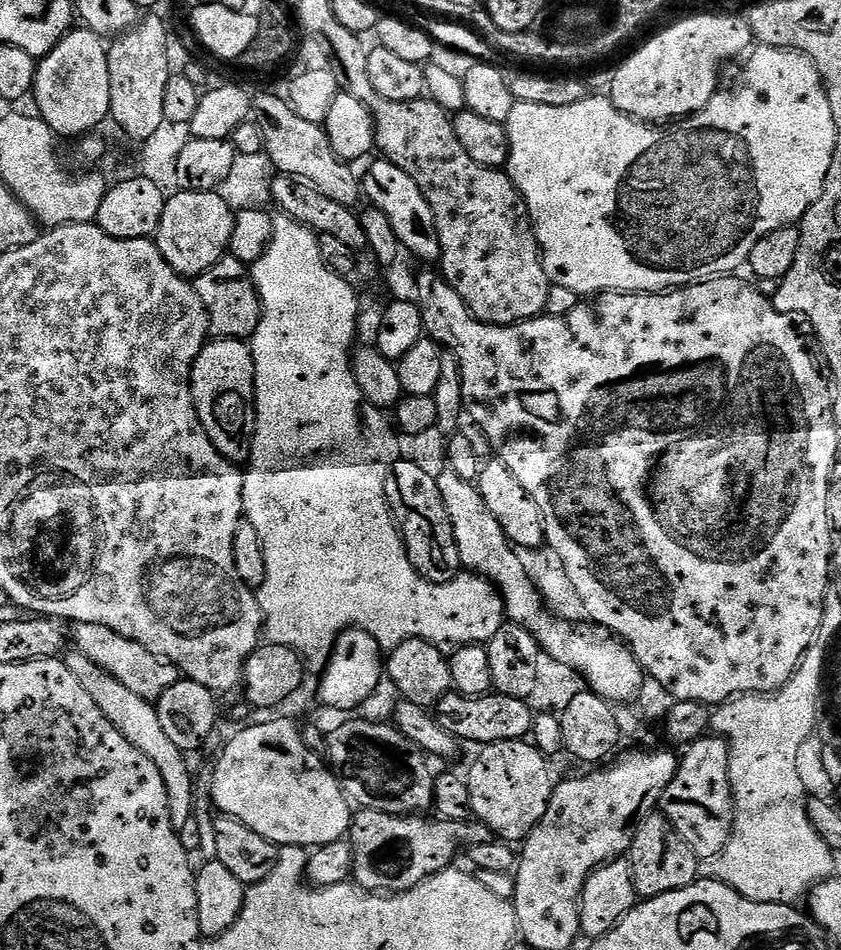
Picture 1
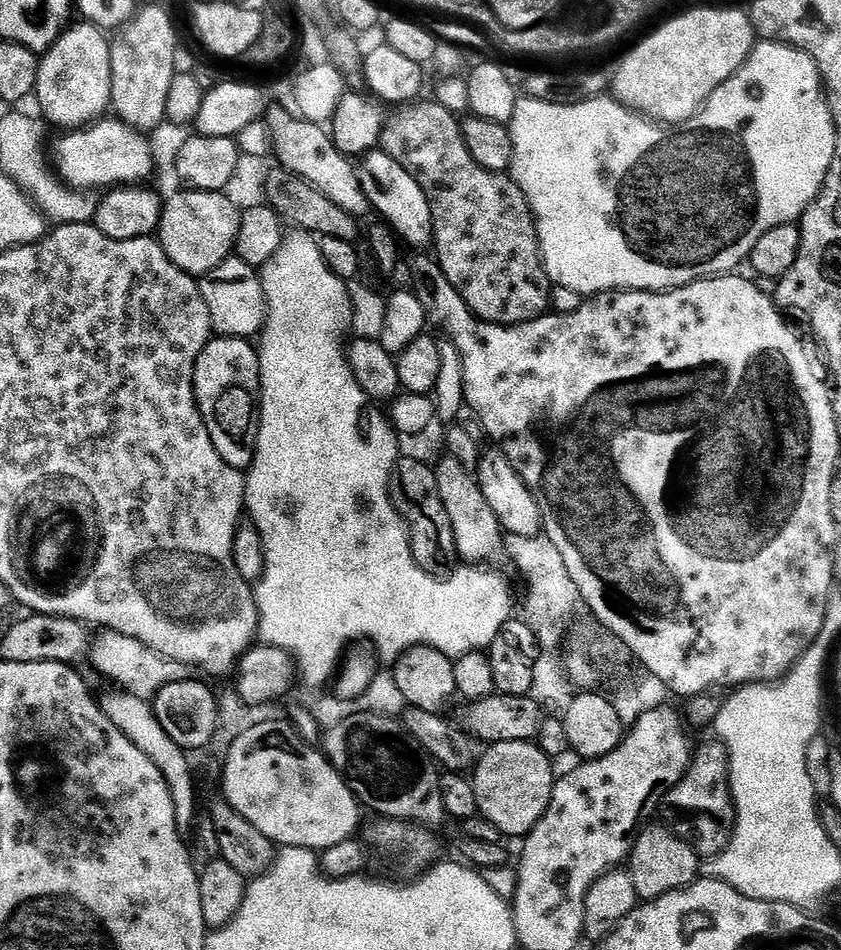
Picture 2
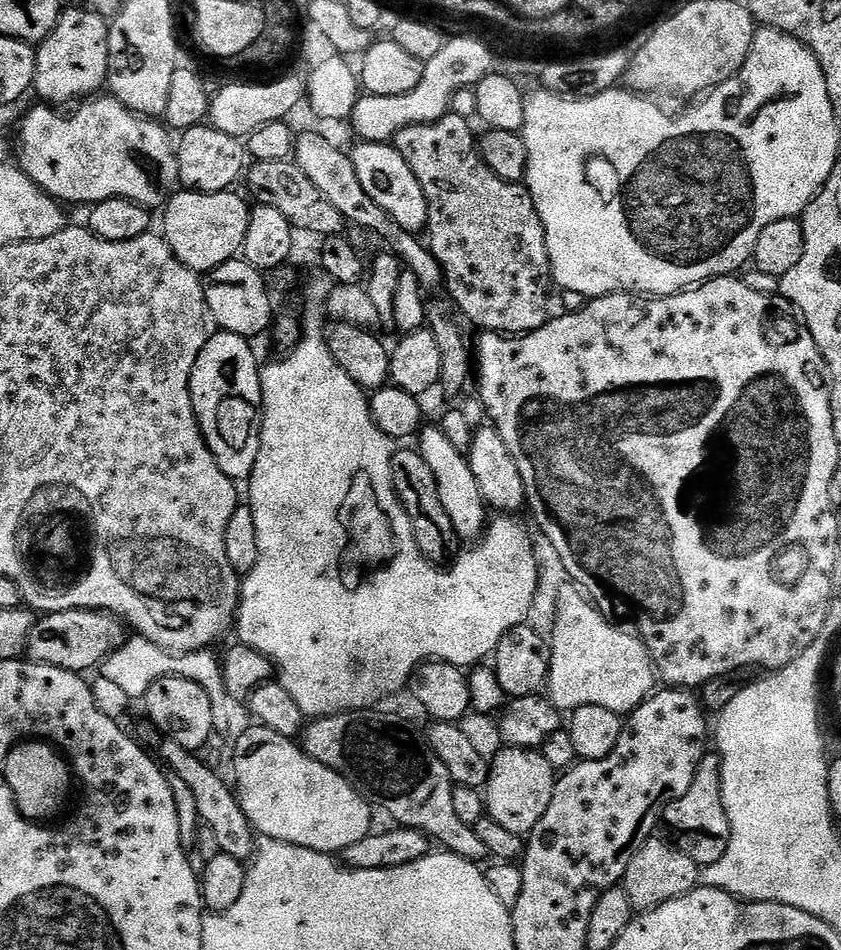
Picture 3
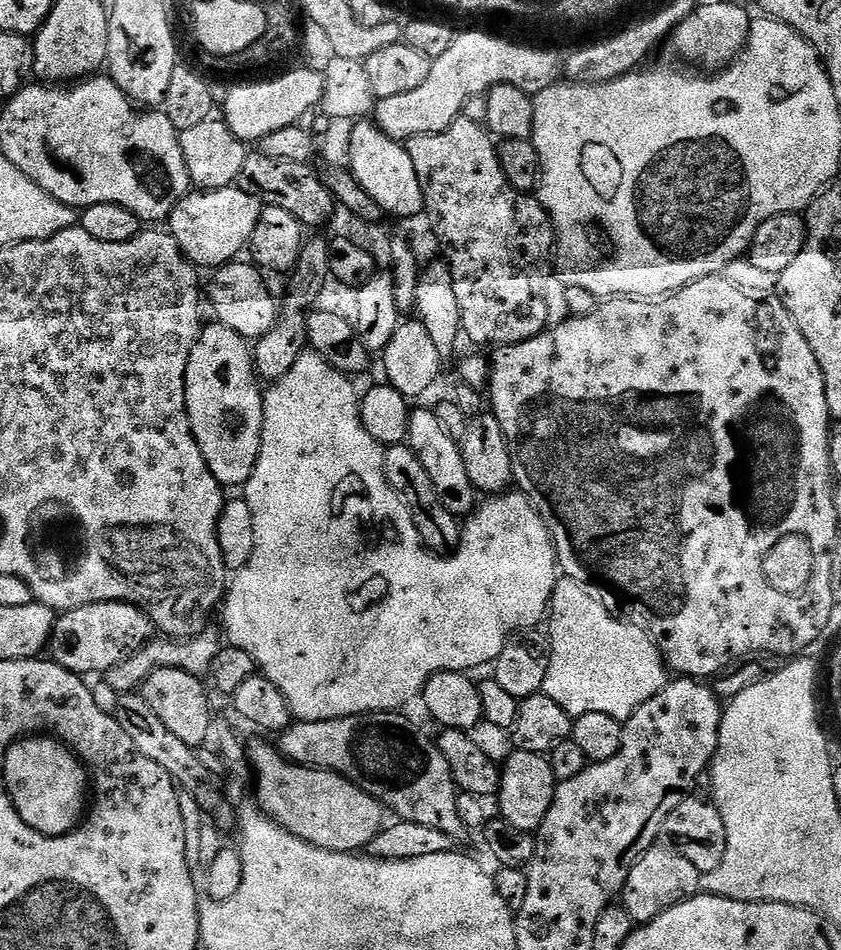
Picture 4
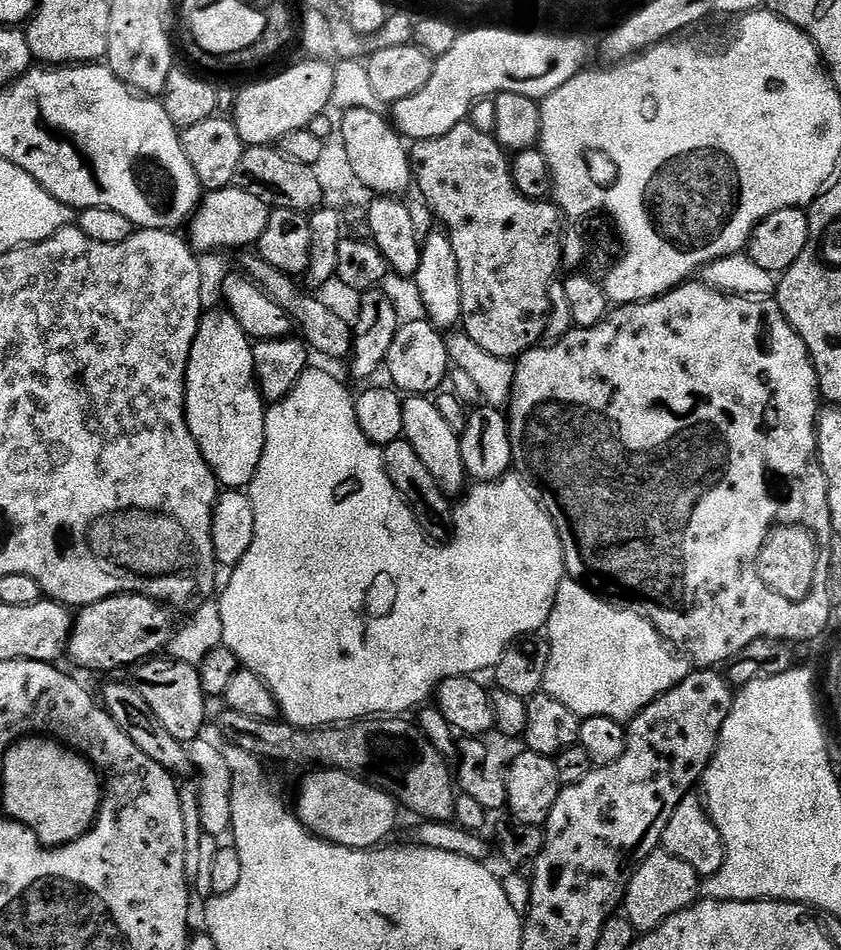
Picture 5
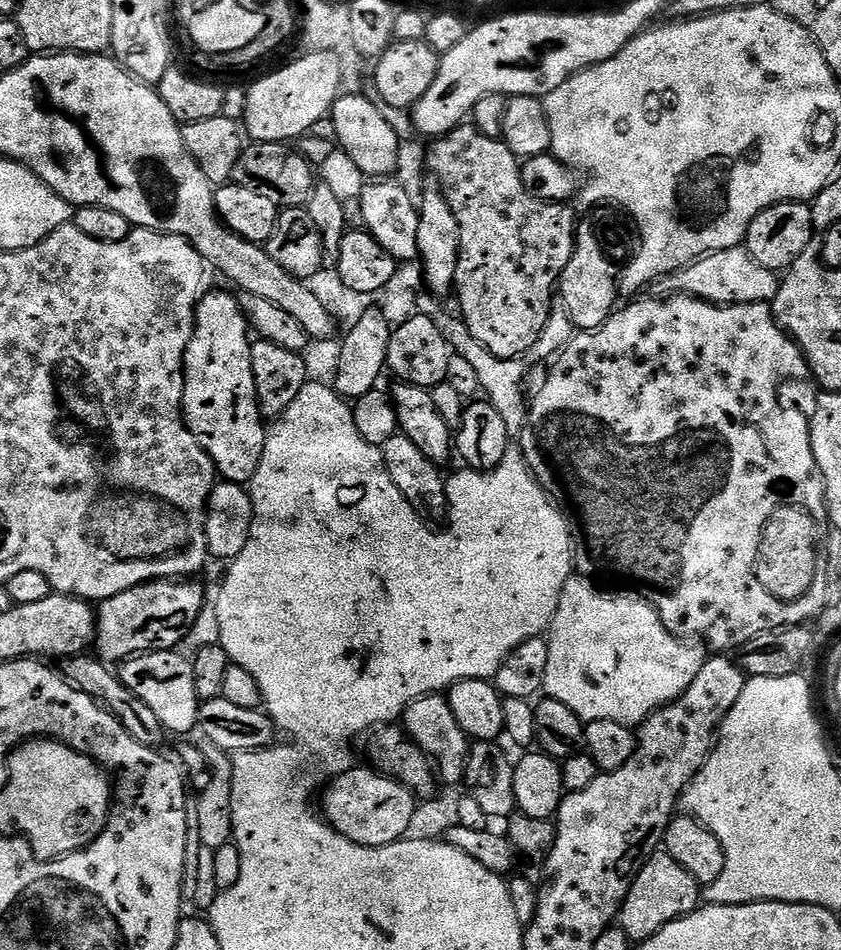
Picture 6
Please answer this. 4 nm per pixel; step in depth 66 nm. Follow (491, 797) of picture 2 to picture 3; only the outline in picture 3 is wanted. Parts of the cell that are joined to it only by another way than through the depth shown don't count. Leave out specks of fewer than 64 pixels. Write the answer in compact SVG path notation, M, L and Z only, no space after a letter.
M507 746L501 749L496 757L491 757L488 782L483 789L486 816L487 819L498 822L502 830L527 837L534 826L542 822L542 814L546 814L546 809L550 806L550 798L554 798L558 772L550 766L550 762L546 762L539 750Z

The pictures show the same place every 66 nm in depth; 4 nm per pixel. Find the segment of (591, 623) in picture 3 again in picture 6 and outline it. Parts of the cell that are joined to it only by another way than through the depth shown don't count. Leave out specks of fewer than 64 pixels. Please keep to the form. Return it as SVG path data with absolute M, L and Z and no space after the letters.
M573 578L566 582L560 595L556 617L546 633L548 661L543 691L547 699L570 706L582 721L609 720L629 726L639 726L658 708L679 700L688 688L688 648L683 639L666 630L655 608L643 598L632 594L611 596L599 592L588 578Z

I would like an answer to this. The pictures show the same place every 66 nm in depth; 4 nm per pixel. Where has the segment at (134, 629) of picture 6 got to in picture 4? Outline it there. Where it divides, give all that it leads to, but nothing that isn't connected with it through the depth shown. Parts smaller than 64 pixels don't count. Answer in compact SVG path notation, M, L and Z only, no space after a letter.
M103 600L81 608L69 608L57 619L52 629L50 656L76 676L89 678L95 672L109 672L118 662L126 662L126 658L143 648L153 636L152 619L141 608L125 604L123 600Z

